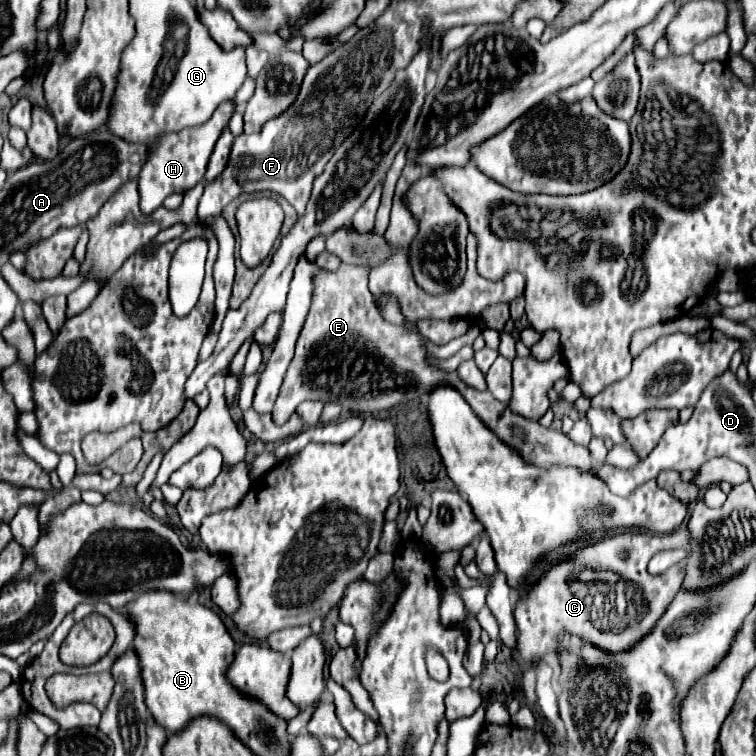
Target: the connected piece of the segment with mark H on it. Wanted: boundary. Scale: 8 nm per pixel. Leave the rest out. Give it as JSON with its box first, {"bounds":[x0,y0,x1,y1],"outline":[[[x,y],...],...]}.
{"bounds":[138,101,234,213],"outline":[[[226,101],[222,103],[212,119],[208,119],[208,123],[204,123],[204,127],[192,127],[192,131],[178,131],[178,133],[164,133],[158,137],[158,147],[152,151],[150,159],[146,161],[146,165],[140,171],[140,179],[138,179],[138,193],[140,195],[140,209],[148,209],[148,213],[156,211],[162,201],[176,193],[176,191],[188,191],[192,189],[206,171],[208,165],[208,157],[214,149],[216,139],[220,137],[222,129],[226,127],[226,123],[230,121],[234,113],[234,103]]]}

